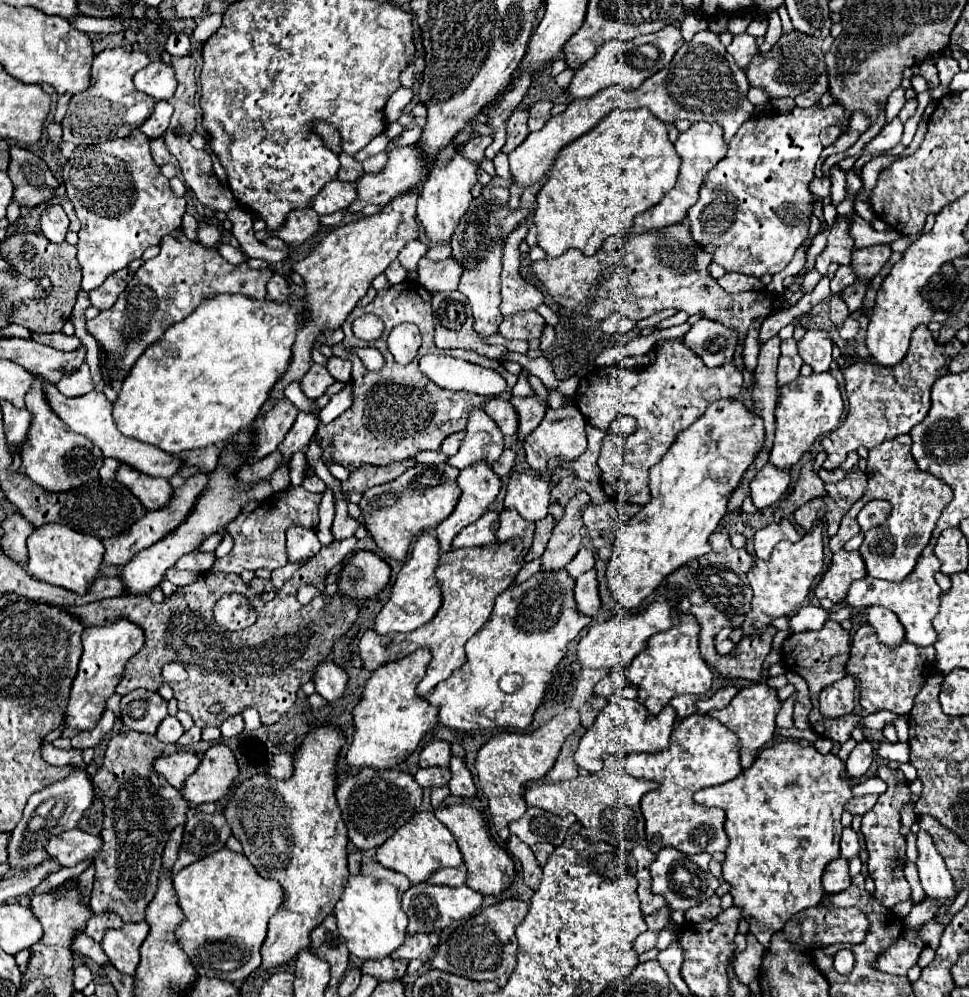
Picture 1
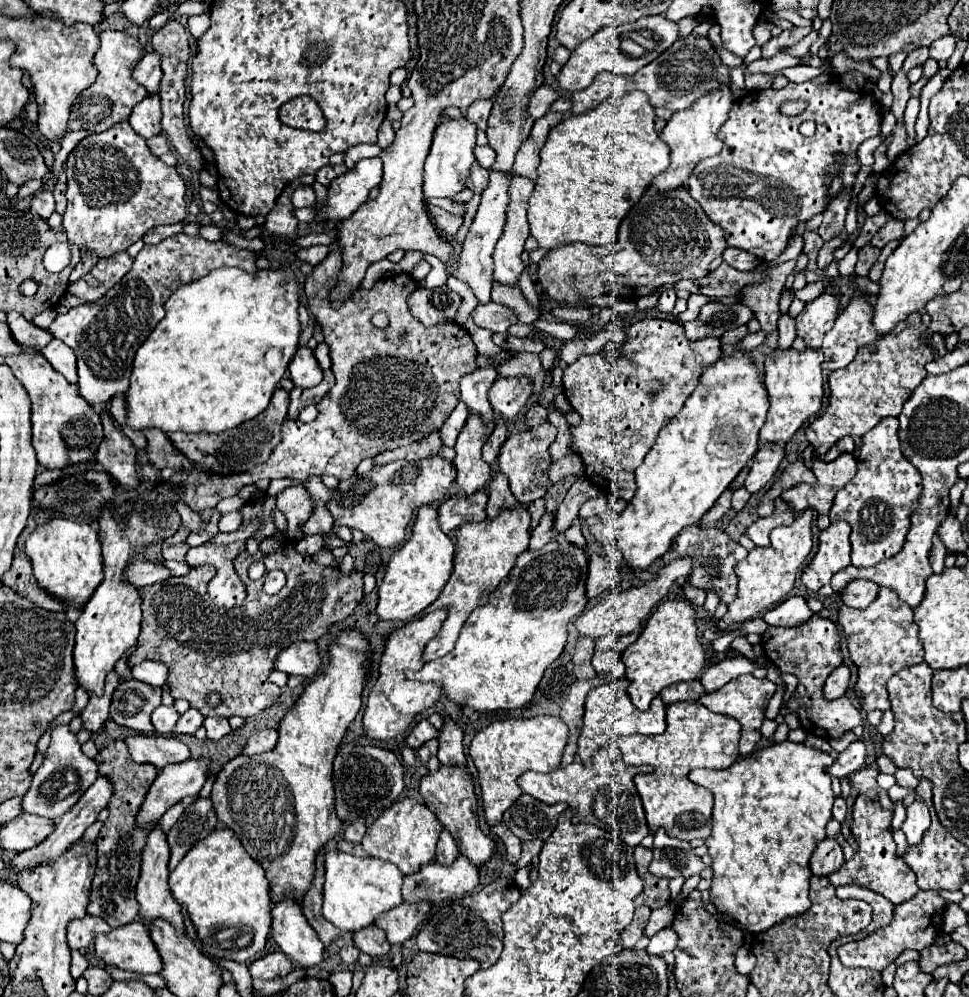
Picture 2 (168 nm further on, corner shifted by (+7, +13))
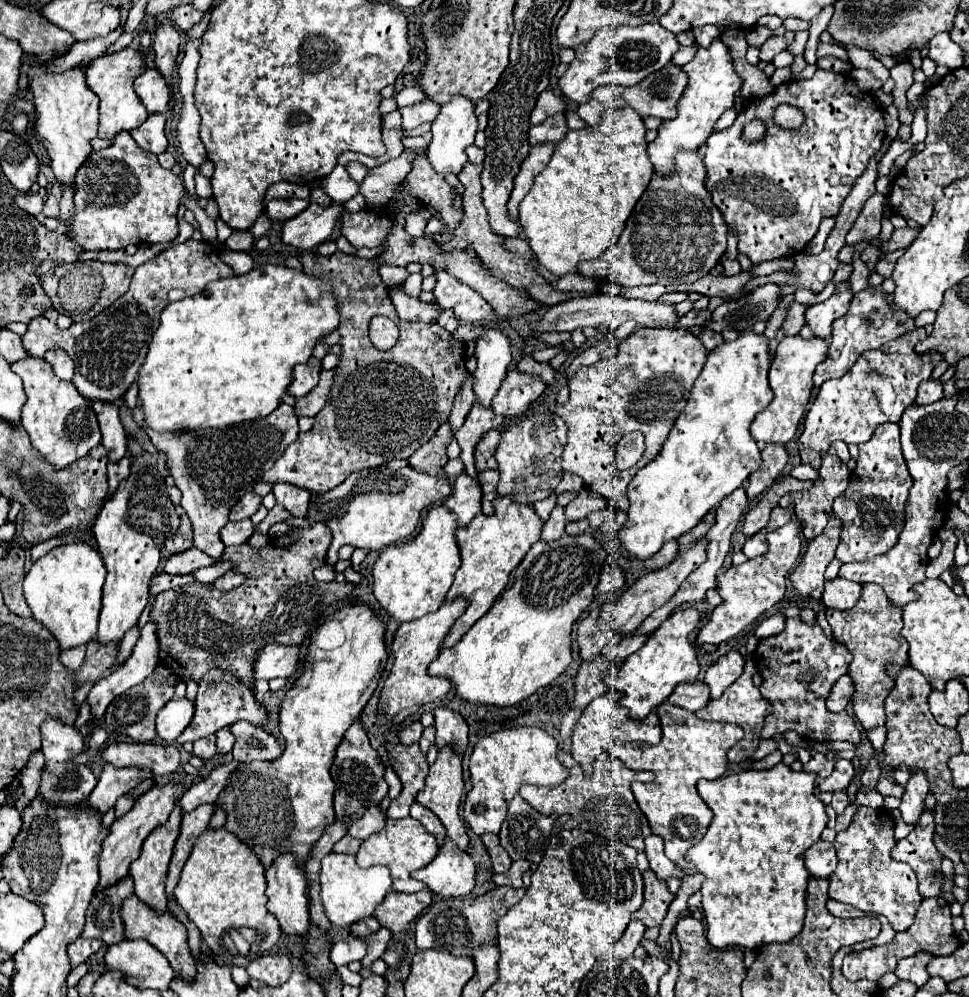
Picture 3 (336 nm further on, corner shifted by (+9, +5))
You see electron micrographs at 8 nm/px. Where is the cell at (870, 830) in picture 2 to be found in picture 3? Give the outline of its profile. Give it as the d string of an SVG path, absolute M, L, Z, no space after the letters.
M860 807L850 823L850 829L836 835L834 847L838 853L838 867L832 877L828 877L830 897L856 909L884 915L894 931L906 931L914 923L916 905L920 905L922 897L918 893L914 871L904 863L892 861L890 851L894 845L894 819L890 811L884 807Z

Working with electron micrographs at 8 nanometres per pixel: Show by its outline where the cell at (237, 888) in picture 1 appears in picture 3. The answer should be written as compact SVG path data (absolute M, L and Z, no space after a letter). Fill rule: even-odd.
M208 827L192 847L174 897L190 921L200 929L214 957L222 963L246 967L250 961L268 953L280 939L282 931L278 919L266 909L264 871L256 853L222 827ZM248 931L252 931L252 935Z

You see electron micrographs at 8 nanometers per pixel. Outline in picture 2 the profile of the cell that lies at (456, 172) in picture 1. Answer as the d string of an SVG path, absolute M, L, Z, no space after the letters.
M444 119L436 127L430 155L424 165L424 185L422 185L424 199L454 197L466 187L464 185L466 177L470 173L472 163L476 161L474 147L476 147L476 125L470 123L468 119Z

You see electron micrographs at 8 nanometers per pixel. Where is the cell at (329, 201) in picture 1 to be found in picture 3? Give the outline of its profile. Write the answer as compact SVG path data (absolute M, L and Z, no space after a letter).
M274 199L274 201L268 201L266 207L264 207L264 213L272 219L272 221L278 221L278 219L290 219L298 213L302 213L310 203L304 201L304 199Z

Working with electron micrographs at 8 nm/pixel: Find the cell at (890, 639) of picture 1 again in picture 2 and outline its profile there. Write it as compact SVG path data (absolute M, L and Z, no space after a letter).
M852 581L846 585L844 593L842 593L842 601L848 607L854 609L866 609L866 605L870 605L870 601L874 601L874 597L878 597L878 585L874 585L872 581Z

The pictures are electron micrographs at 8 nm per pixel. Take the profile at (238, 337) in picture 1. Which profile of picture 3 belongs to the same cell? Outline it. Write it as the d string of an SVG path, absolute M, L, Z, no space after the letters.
M262 265L258 269L252 269L240 277L232 279L220 279L212 281L200 291L196 297L188 297L182 301L176 301L168 305L160 317L160 327L156 329L152 343L148 347L148 355L144 365L138 371L138 387L140 387L140 403L142 411L146 415L146 423L156 429L156 431L184 431L184 429L196 429L196 427L226 427L242 421L252 421L270 415L278 405L282 395L288 391L288 385L292 383L292 369L298 363L304 363L312 357L314 345L330 335L340 323L340 313L338 313L338 303L332 297L332 281L328 275L312 277L304 271L288 269L282 265Z

